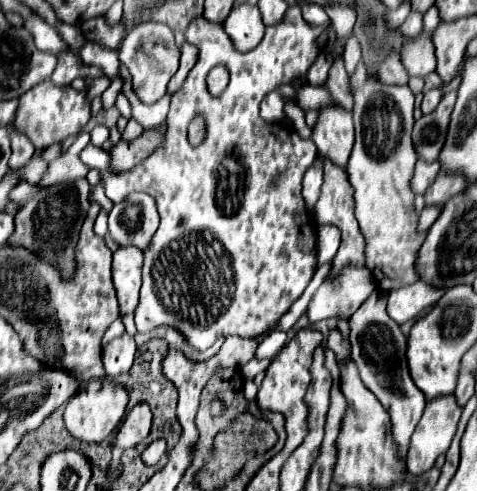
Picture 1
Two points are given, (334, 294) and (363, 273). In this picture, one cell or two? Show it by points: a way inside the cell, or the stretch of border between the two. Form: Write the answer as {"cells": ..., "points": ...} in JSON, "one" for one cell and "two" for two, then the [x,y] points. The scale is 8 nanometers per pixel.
{"cells":"one","points":[[347,286]]}

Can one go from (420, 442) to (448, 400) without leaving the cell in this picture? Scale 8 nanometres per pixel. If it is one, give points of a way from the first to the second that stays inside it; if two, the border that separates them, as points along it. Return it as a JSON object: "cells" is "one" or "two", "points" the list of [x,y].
{"cells":"one","points":[[440,420]]}

